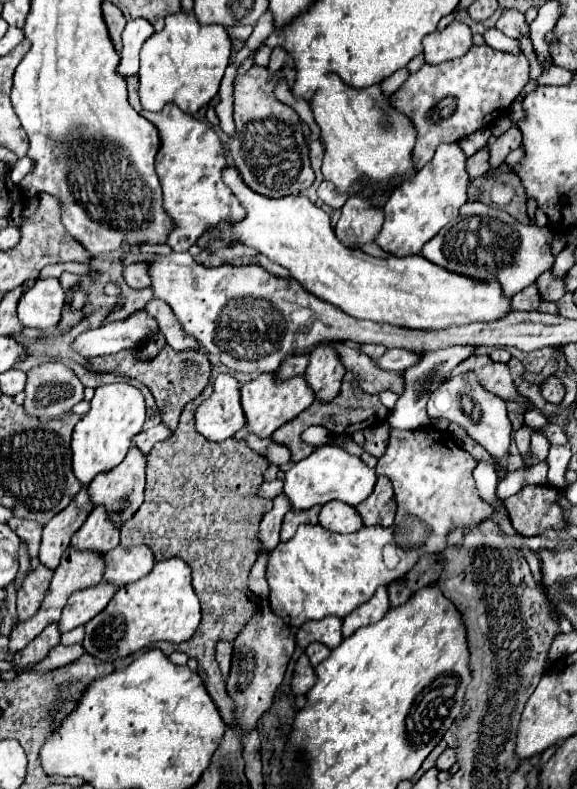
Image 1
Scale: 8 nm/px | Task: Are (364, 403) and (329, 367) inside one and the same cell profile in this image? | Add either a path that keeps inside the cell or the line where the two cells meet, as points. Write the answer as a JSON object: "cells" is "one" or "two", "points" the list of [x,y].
{"cells":"two","points":[[316,400],[329,402],[335,399],[335,397],[337,397],[337,395],[339,394],[344,376],[347,374],[348,370]]}

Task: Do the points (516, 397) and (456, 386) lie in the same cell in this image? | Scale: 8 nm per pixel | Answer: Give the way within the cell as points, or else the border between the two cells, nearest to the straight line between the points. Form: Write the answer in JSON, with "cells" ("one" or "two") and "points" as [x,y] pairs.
{"cells":"two","points":[[450,376],[474,373],[484,389],[506,401]]}

